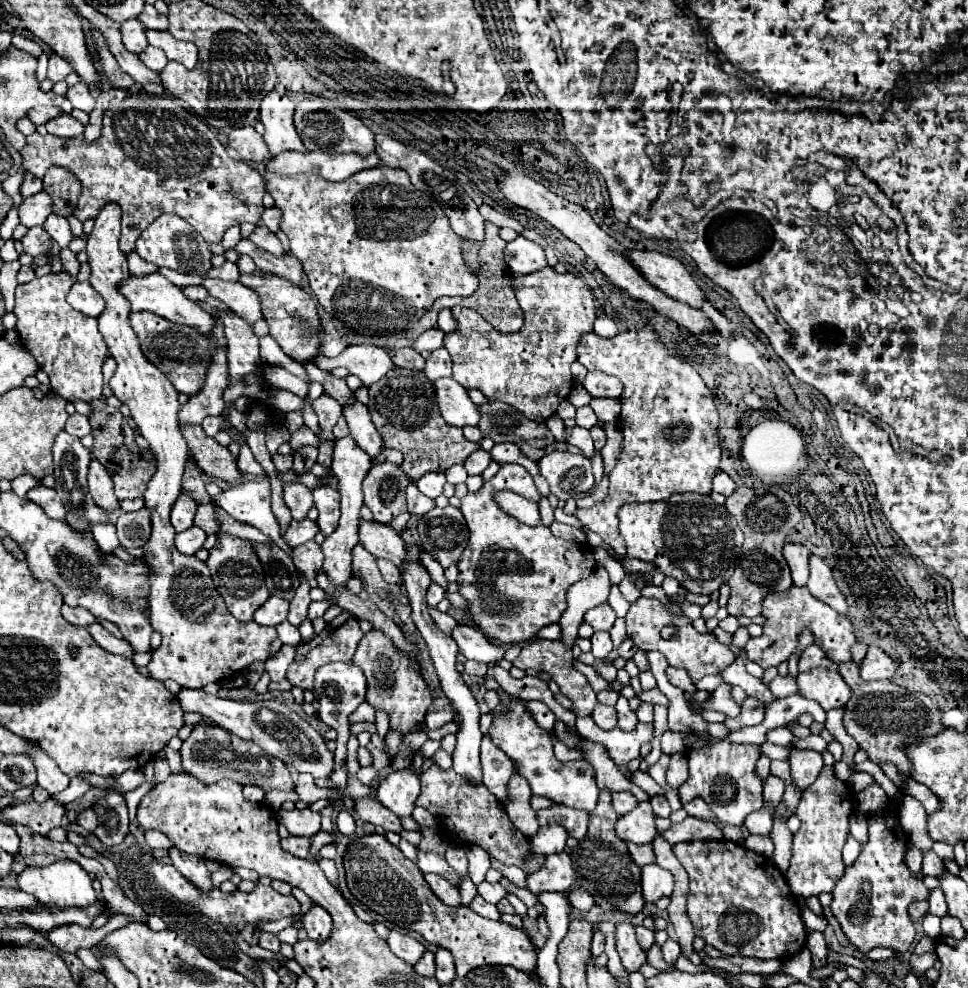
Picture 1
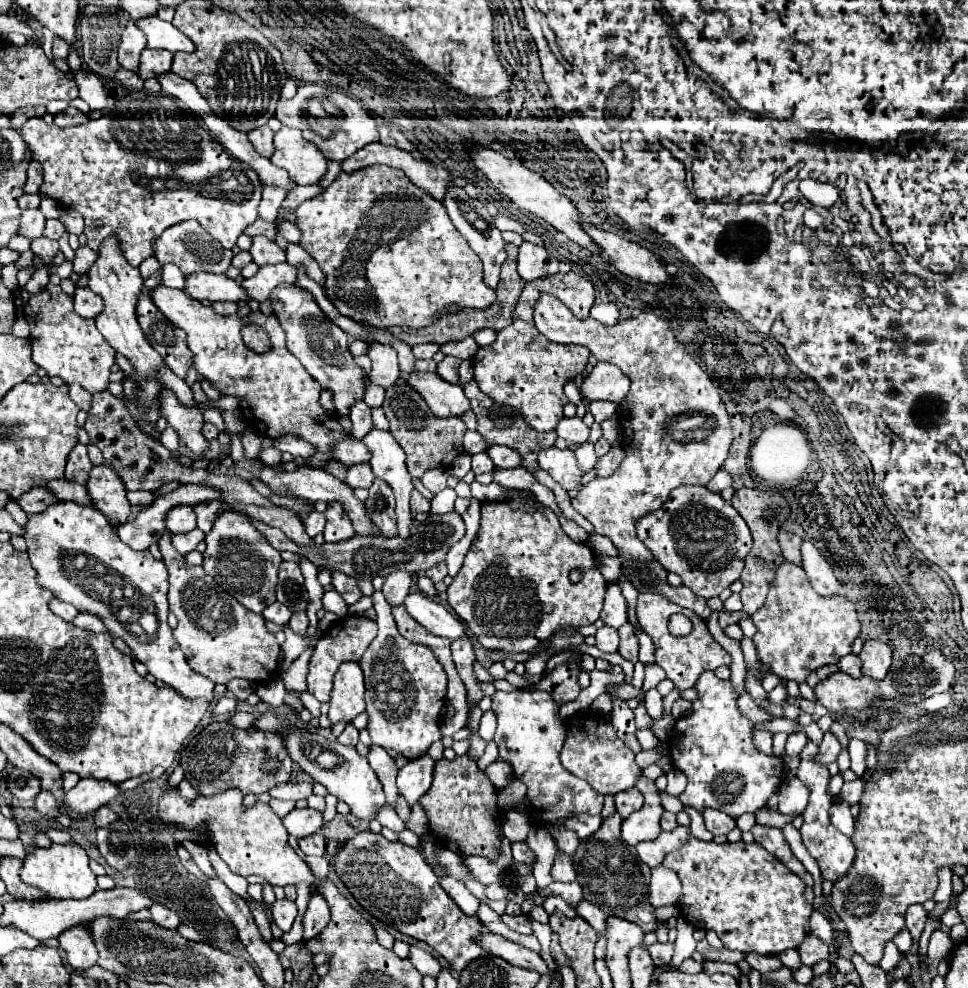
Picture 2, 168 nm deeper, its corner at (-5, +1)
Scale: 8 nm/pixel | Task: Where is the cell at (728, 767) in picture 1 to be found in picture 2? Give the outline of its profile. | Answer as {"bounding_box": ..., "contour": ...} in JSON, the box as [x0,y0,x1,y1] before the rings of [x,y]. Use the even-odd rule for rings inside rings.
{"bounding_box":[670,671,782,819],"contour":[[[706,671],[700,675],[694,689],[700,697],[694,701],[692,713],[680,717],[670,733],[674,765],[688,777],[688,785],[678,799],[698,811],[712,807],[734,819],[742,813],[756,813],[782,783],[782,759],[768,757],[754,747],[752,723],[738,713],[738,695],[730,681],[722,681]]]}

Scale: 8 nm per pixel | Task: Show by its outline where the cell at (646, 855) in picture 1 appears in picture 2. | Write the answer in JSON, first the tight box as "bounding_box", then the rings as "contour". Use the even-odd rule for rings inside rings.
{"bounding_box":[662,837,812,955],"contour":[[[690,837],[684,847],[666,855],[662,865],[676,871],[682,881],[678,905],[684,919],[696,929],[716,931],[726,949],[758,955],[778,955],[786,949],[798,949],[802,939],[806,939],[806,935],[810,933],[808,919],[812,905],[802,897],[802,879],[794,875],[784,863],[778,863],[778,859],[774,859],[774,855],[770,855],[758,843],[748,845],[744,841],[738,841],[718,845],[714,841],[700,841],[696,837]]]}

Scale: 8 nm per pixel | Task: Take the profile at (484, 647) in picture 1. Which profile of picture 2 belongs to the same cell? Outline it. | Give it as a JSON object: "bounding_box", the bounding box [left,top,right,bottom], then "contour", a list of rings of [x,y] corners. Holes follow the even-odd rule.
{"bounding_box":[404,593,468,641],"contour":[[[410,593],[404,601],[408,613],[430,633],[438,637],[446,637],[450,641],[468,637],[464,625],[438,601],[422,595],[422,593]]]}

